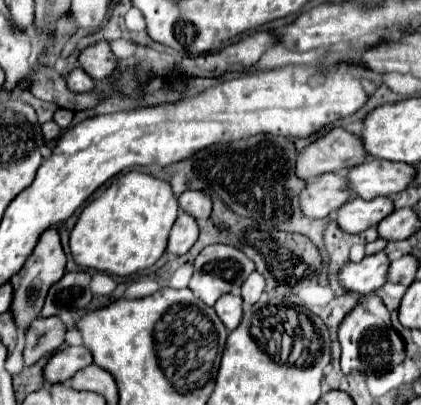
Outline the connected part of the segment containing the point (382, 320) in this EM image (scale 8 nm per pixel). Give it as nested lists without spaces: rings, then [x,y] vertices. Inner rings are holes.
[[[371,296],[367,302],[357,304],[351,314],[339,326],[339,344],[341,344],[341,372],[343,374],[373,374],[381,376],[391,368],[399,366],[405,360],[405,344],[401,336],[393,330],[389,320],[389,310],[381,298]]]

